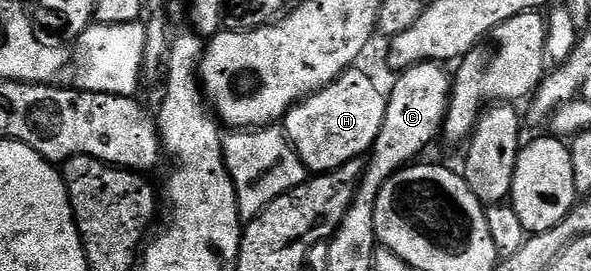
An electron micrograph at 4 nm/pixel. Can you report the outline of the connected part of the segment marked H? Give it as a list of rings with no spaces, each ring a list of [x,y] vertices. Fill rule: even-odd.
[[[360,69],[346,71],[327,87],[296,103],[282,120],[285,132],[308,172],[336,171],[349,161],[366,156],[381,133],[388,96]]]

